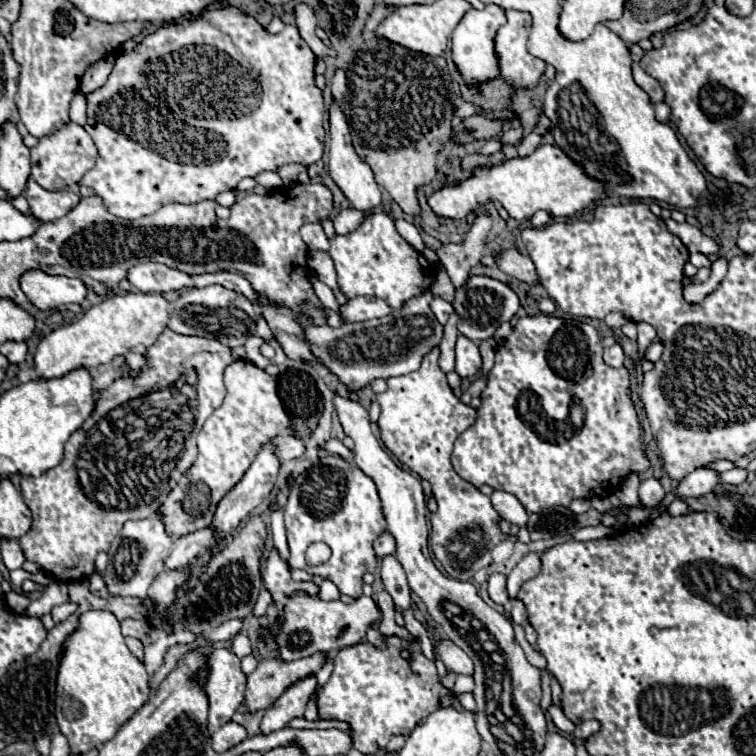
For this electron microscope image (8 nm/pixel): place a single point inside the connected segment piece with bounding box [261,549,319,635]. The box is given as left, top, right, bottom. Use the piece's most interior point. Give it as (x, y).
(276, 574)

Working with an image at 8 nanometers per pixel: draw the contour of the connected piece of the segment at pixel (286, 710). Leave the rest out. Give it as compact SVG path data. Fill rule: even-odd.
M305 677L305 681L297 681L297 685L291 685L285 689L285 693L265 711L265 717L261 721L261 733L271 733L277 729L287 727L287 723L295 717L303 717L305 707L315 693L317 679Z

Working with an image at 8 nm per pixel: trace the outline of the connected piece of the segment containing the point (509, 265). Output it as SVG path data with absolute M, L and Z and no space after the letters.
M507 249L507 251L499 253L499 269L519 281L529 283L529 285L539 283L533 261L527 255L521 255L517 249Z

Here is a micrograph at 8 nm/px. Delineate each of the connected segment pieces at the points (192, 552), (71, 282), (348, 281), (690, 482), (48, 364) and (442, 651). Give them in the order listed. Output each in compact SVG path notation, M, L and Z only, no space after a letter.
M205 527L201 531L179 537L175 541L175 549L171 551L171 555L167 557L165 563L171 569L179 569L179 567L187 565L195 555L199 555L205 547L211 547L213 541L215 541L215 529L213 527Z
M29 269L29 273L23 273L19 285L37 309L81 303L87 295L87 287L81 279L49 275L41 269Z
M373 211L351 233L337 235L329 241L329 255L339 275L339 289L347 297L375 295L389 303L391 309L401 309L405 301L421 295L435 277L435 265L431 265L419 251L415 251L395 229L391 217L383 211Z
M703 467L701 469L695 469L693 473L689 473L689 477L683 477L679 481L679 485L673 491L669 491L661 502L651 508L649 520L659 515L660 504L668 508L679 497L681 499L685 499L685 497L703 497L703 495L711 493L717 483L719 483L719 473L715 473L711 469L703 469Z
M125 293L125 295L107 297L99 305L89 307L73 323L63 325L41 339L37 353L35 353L35 359L33 359L35 361L35 375L37 375L37 379L57 379L57 377L63 377L63 375L67 375L75 369L81 369L81 367L93 369L103 363L109 363L113 357L125 355L127 351L131 351L139 345L149 347L149 345L153 345L153 341L157 341L161 331L167 327L167 317L169 317L169 303L159 293Z
M441 641L437 651L439 651L439 659L445 663L447 671L453 671L457 675L473 675L473 661L455 643Z

